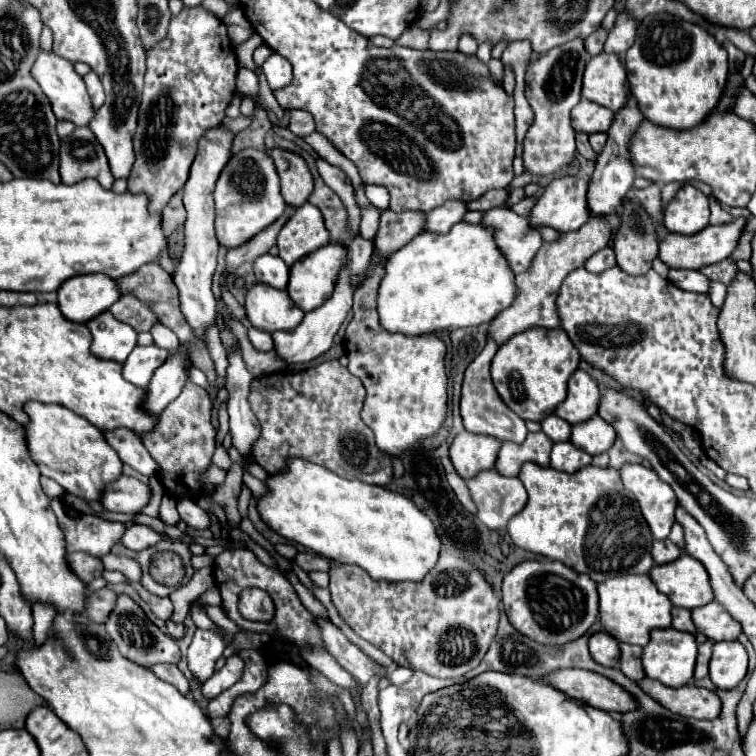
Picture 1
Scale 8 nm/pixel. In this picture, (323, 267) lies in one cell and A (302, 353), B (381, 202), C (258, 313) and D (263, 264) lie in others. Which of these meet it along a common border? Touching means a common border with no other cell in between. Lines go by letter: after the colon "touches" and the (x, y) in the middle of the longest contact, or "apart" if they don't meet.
A: touches (331, 293)
B: apart
C: touches (294, 301)
D: touches (288, 278)

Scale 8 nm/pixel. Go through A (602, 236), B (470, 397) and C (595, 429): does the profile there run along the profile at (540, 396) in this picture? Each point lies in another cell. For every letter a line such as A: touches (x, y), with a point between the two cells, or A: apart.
A: touches (527, 329)
B: touches (497, 391)
C: apart

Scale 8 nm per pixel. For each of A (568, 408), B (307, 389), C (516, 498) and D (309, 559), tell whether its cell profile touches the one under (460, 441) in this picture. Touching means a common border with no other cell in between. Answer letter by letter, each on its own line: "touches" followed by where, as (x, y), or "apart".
A: apart
B: apart
C: touches (478, 472)
D: apart

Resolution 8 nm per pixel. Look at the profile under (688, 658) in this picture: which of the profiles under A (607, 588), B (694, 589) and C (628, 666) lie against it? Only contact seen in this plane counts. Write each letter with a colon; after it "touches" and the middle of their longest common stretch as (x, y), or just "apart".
A: touches (655, 629)
B: apart
C: touches (642, 662)

